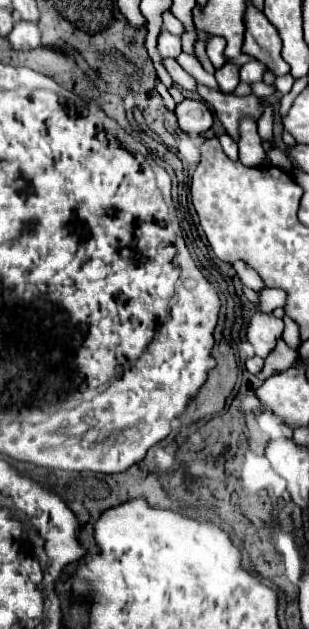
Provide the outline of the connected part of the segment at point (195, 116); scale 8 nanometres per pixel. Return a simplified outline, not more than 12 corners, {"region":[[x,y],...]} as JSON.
{"region":[[184,99],[174,109],[186,133],[212,127],[212,113],[202,101]]}

